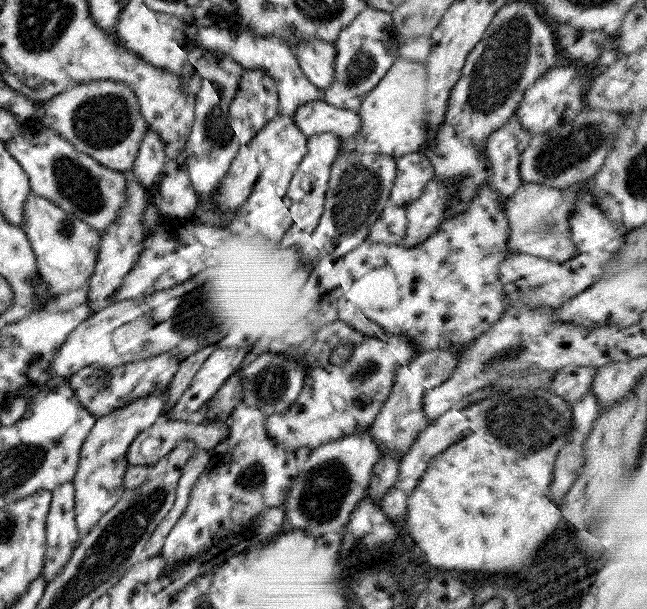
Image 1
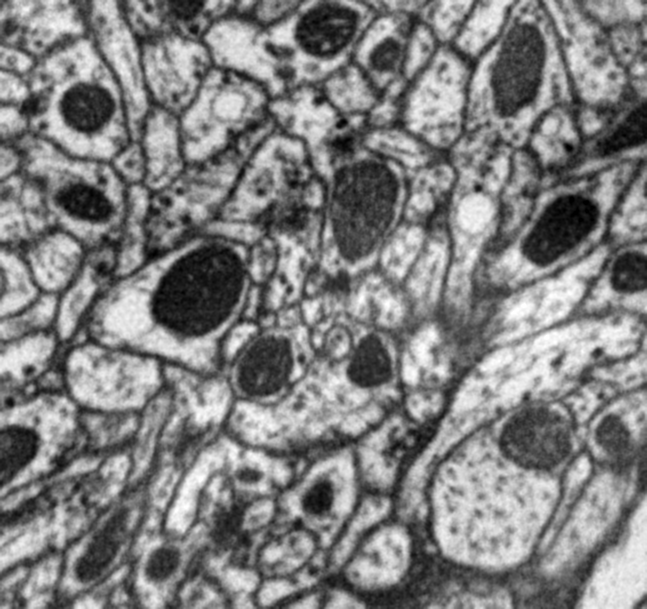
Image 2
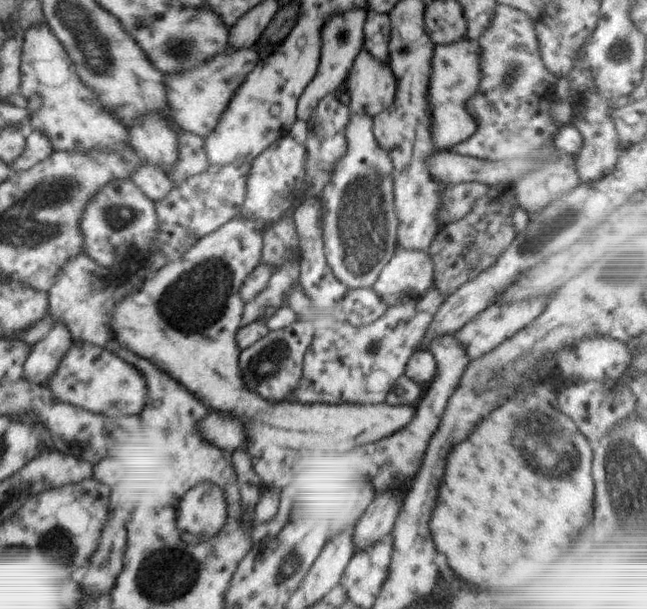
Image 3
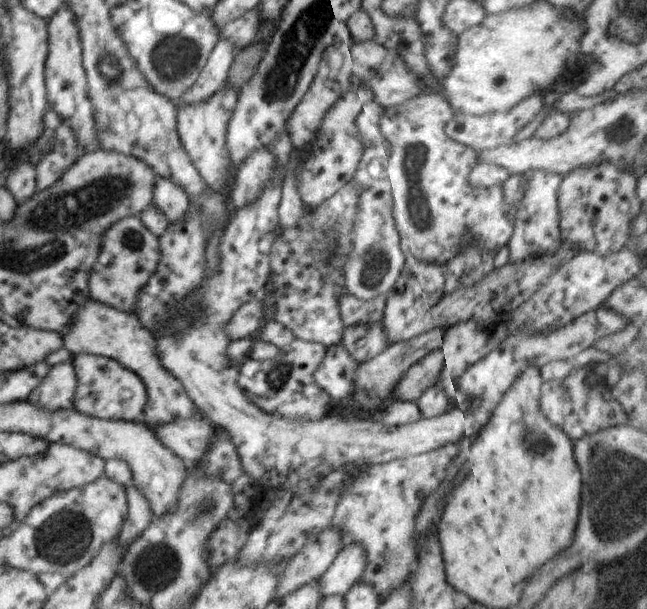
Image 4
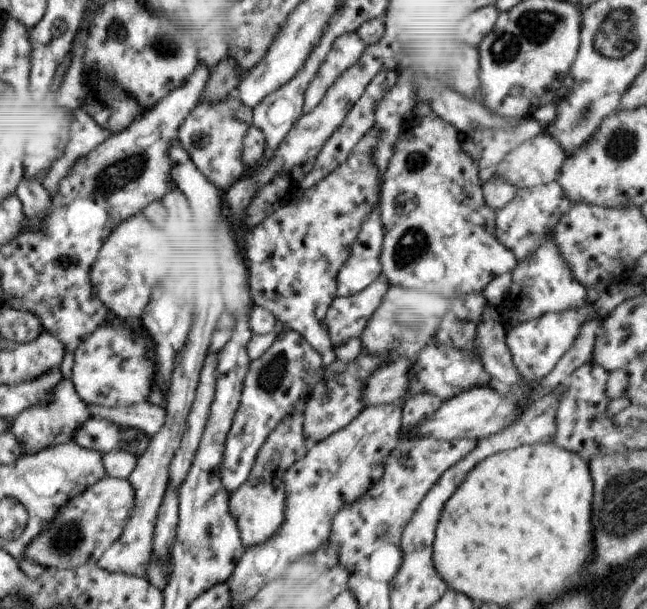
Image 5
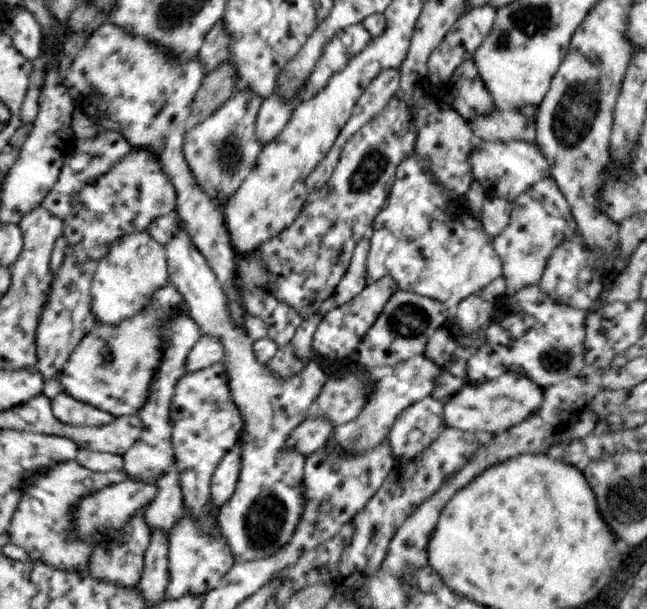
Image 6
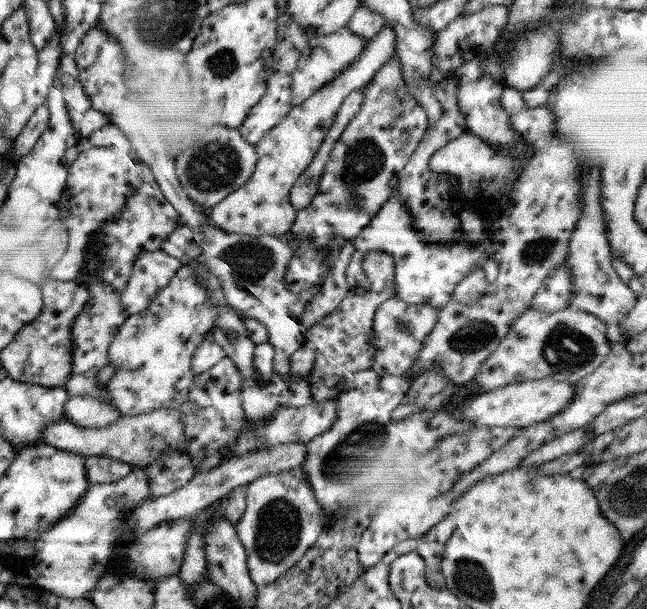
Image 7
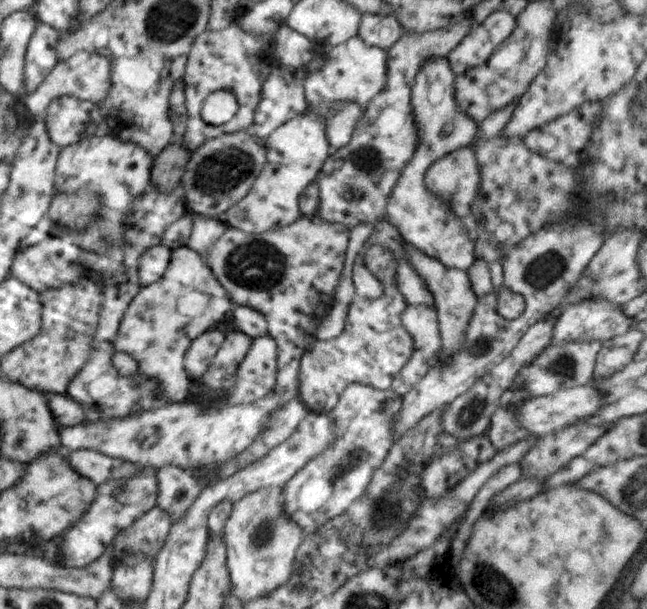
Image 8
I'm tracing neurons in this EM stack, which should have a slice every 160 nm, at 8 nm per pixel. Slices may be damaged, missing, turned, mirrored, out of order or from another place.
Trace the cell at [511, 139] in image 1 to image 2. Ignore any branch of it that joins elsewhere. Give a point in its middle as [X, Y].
[518, 196]

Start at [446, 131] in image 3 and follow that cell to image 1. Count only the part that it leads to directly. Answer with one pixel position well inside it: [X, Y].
[393, 118]

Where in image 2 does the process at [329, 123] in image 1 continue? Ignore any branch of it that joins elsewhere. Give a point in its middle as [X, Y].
[394, 142]

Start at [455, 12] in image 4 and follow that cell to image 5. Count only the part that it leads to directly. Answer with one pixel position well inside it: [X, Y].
[472, 30]

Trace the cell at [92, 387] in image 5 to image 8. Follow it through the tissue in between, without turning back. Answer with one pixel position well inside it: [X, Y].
[165, 317]

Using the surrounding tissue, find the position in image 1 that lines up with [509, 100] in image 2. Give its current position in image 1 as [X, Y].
[492, 96]

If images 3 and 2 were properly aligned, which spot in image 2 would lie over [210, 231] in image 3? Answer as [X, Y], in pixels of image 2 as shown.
[205, 226]

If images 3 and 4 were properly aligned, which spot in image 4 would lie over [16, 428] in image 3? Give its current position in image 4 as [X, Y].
[27, 430]

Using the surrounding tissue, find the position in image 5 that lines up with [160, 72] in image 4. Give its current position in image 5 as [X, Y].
[153, 62]

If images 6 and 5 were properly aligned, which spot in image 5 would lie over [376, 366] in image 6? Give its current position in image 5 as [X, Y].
[377, 371]

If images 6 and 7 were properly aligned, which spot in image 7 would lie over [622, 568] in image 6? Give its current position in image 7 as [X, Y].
[607, 571]

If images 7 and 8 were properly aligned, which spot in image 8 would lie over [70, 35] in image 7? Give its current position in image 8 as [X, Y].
[72, 41]

